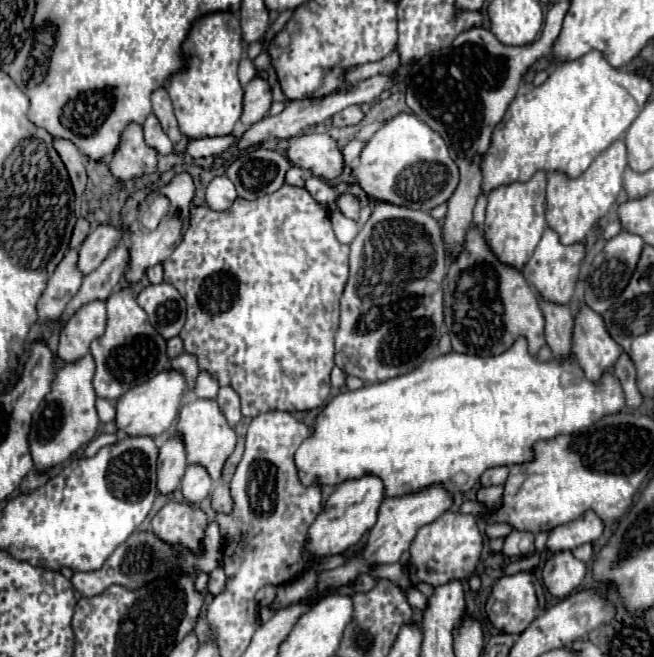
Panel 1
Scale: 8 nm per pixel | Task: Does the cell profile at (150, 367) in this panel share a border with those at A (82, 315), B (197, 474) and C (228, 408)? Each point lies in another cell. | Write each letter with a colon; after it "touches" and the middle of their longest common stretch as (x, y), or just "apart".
A: touches (104, 327)
B: apart
C: apart

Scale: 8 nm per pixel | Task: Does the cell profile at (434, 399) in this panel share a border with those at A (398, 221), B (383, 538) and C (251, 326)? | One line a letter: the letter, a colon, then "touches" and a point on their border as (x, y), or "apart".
A: touches (402, 373)
B: touches (424, 487)
C: touches (327, 400)

